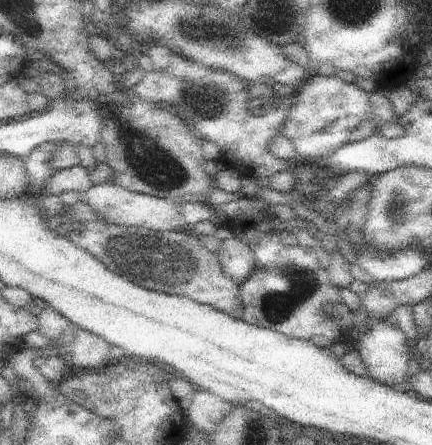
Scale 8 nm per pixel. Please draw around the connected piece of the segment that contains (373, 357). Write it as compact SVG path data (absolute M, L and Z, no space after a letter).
M370 319L370 329L359 336L357 343L362 361L368 367L368 373L376 381L390 385L390 387L407 389L406 377L408 376L411 349L408 346L406 333L391 319Z

